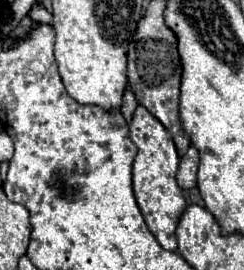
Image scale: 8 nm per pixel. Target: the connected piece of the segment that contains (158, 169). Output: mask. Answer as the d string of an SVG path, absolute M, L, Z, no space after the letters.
M142 105L136 107L132 121L130 121L130 139L138 147L138 155L134 159L134 195L138 201L138 207L144 215L144 221L148 229L154 233L158 243L174 251L176 249L176 225L180 215L186 209L186 201L182 197L182 189L176 183L176 171L178 171L178 153L174 147L174 141L166 127L148 113Z

